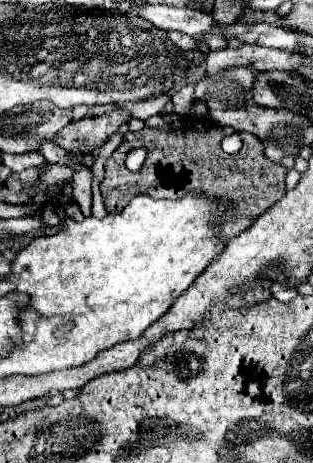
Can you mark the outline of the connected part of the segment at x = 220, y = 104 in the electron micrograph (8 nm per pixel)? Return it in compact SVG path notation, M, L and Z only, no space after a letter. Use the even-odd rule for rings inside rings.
M232 67L214 77L202 79L194 87L194 97L204 101L210 111L252 105L254 77L256 77L254 67Z

